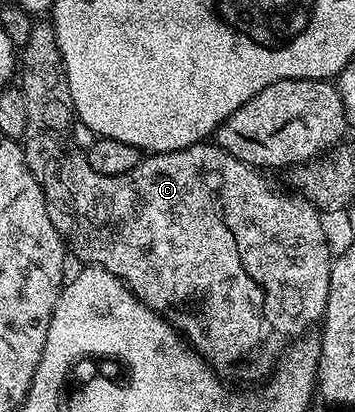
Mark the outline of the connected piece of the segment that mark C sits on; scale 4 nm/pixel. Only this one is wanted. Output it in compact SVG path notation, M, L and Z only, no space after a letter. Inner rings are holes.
M43 20L33 24L27 43L19 53L19 88L27 103L23 148L27 167L31 167L31 175L35 175L45 196L47 215L51 223L55 223L55 231L59 231L66 250L72 256L74 253L82 266L106 269L119 278L144 305L164 317L193 349L209 353L217 365L225 365L225 373L233 373L233 361L245 365L249 357L257 357L261 345L281 345L281 341L285 341L289 333L297 333L305 321L324 318L333 261L331 253L329 257L329 237L321 222L322 210L306 197L289 191L280 193L262 170L235 159L235 155L223 151L216 143L145 155L130 173L99 175L95 167L91 167L86 150L73 141L75 114L65 64L53 26ZM233 217L257 217L257 249L261 249L261 253L265 253L265 241L269 241L269 285L277 281L277 301L273 301L273 305L285 305L285 313L273 309L273 317L277 317L277 329L273 329L273 333L269 333L269 325L265 325L265 317L261 317L261 293L257 293L257 285L253 285L253 281L241 273L241 265L237 265L237 241L233 241L233 233L229 233L229 229L237 225Z

